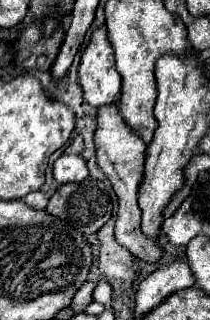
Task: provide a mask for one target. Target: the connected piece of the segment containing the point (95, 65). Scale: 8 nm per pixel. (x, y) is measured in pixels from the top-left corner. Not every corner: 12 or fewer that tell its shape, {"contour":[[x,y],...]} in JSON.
{"contour":[[106,27],[96,29],[78,85],[96,109],[116,103],[122,81]]}

